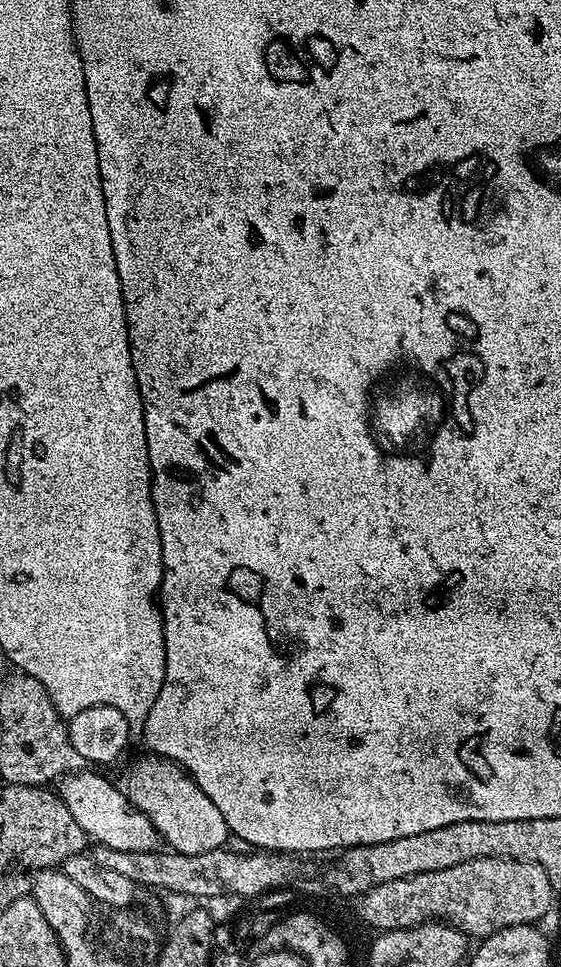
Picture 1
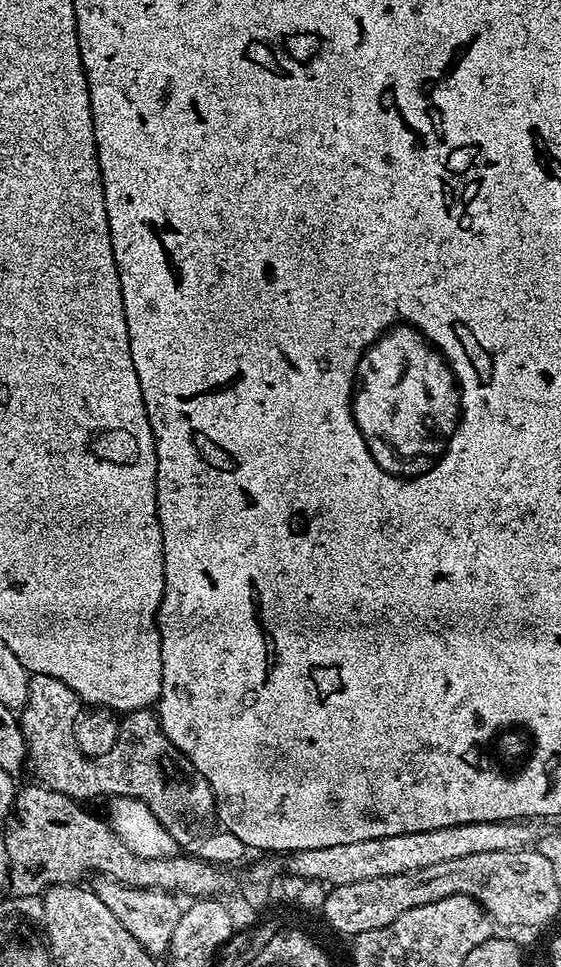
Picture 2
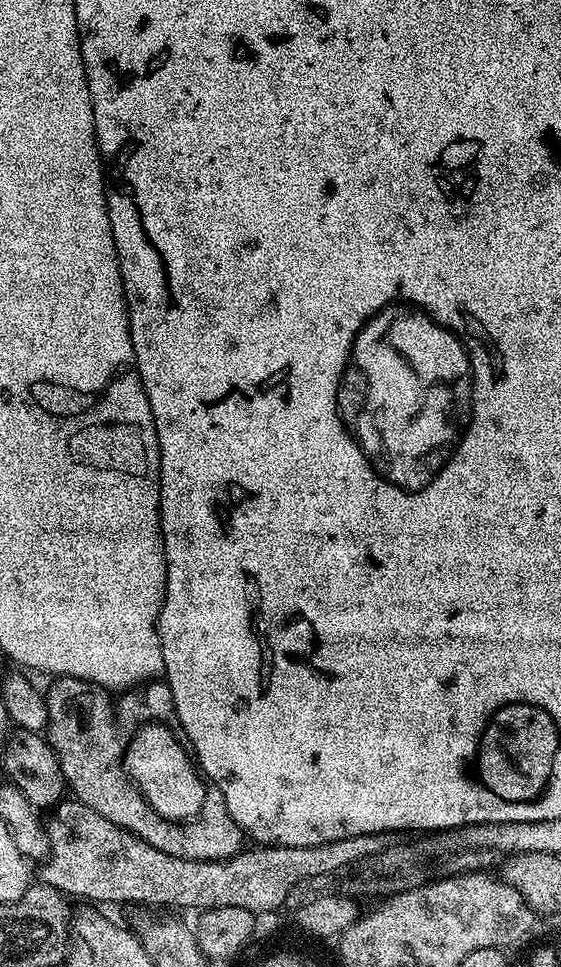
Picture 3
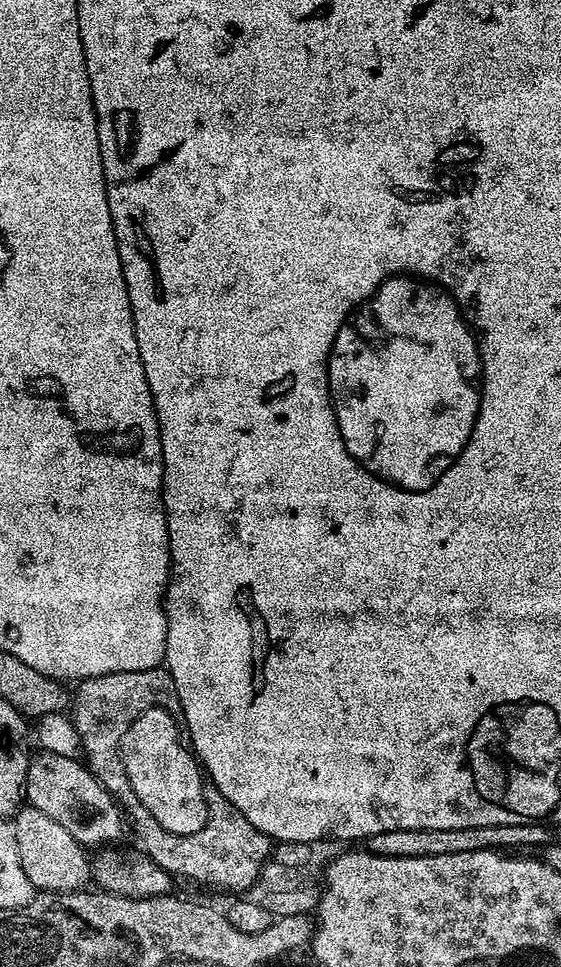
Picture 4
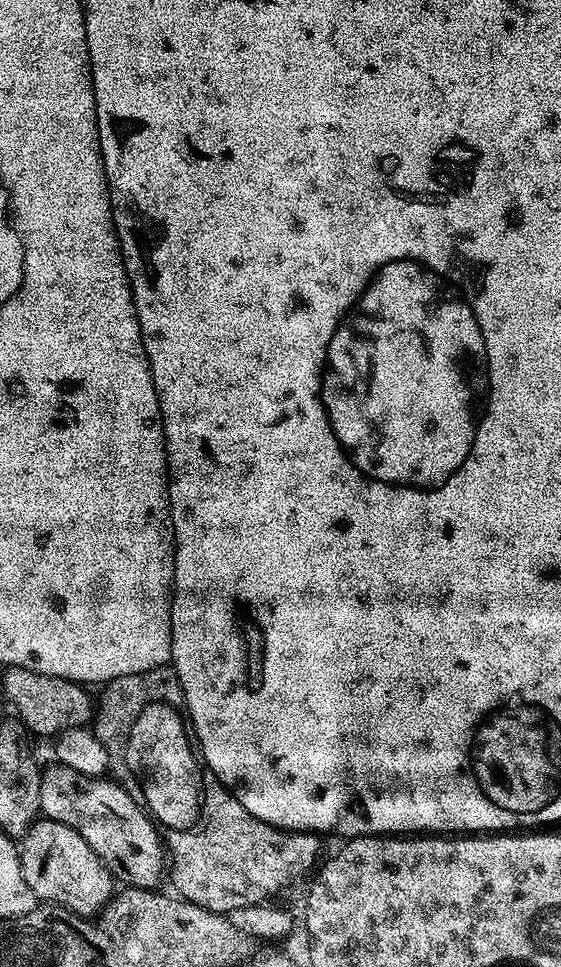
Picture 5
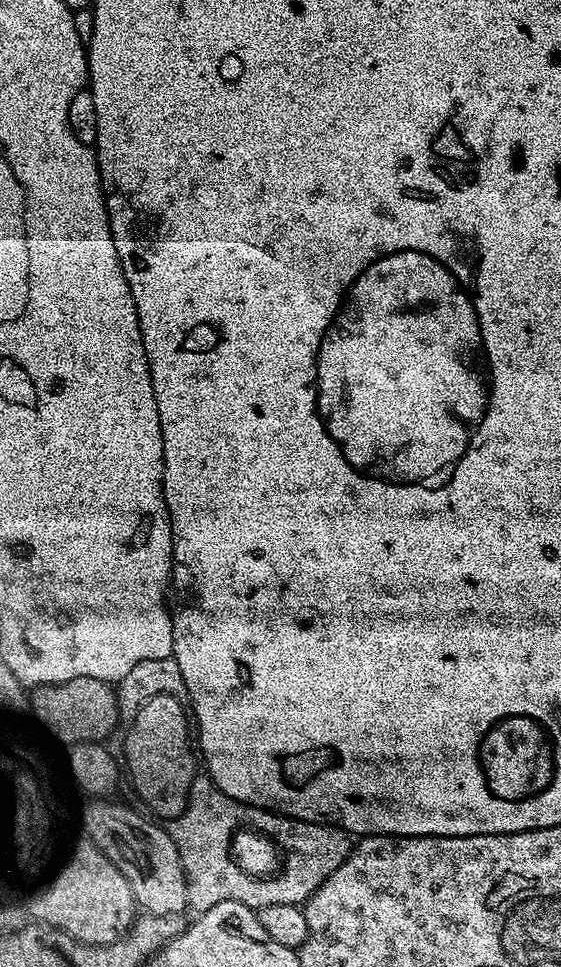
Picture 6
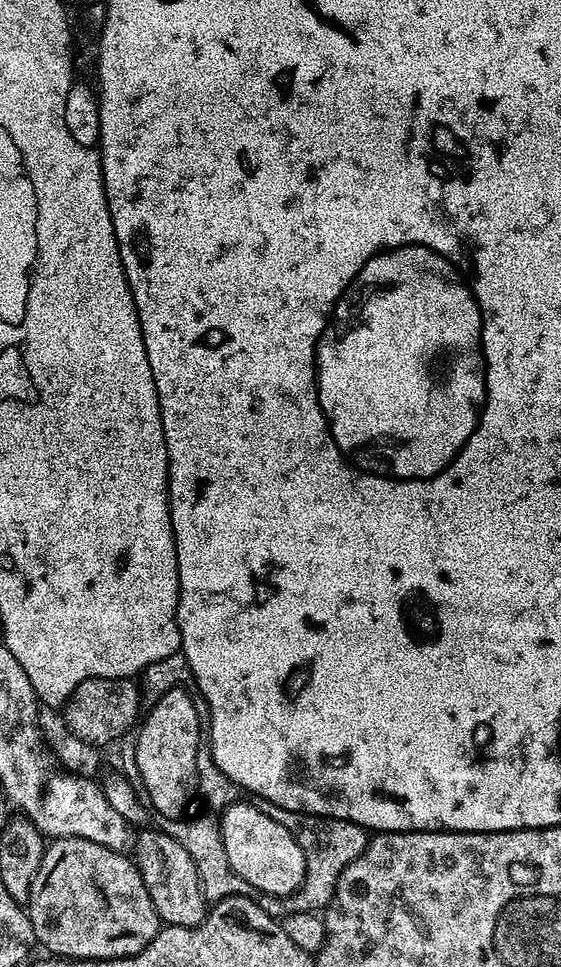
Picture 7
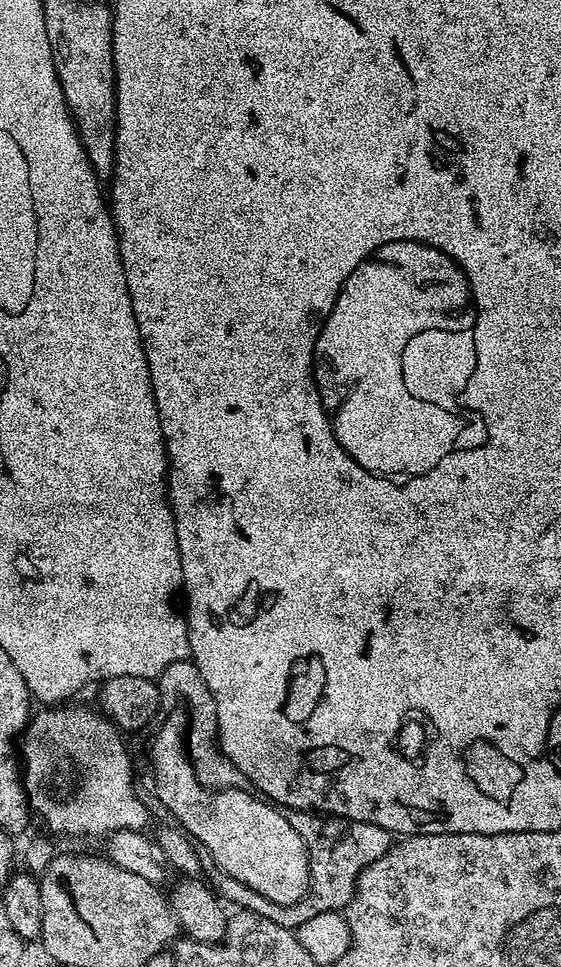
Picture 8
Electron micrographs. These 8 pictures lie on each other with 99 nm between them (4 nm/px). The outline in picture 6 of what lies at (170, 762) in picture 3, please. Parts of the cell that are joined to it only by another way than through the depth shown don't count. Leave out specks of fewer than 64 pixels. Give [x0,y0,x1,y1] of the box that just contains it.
[126,693,196,820]

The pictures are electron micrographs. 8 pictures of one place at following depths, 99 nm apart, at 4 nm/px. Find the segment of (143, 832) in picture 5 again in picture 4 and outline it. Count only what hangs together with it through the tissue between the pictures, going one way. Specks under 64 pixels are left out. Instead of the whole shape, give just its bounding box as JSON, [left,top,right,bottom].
[25,750,126,848]

